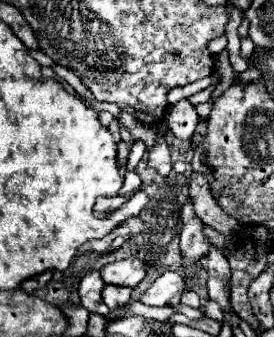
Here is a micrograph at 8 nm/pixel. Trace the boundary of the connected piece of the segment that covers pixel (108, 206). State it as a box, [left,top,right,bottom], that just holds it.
[94,193,134,217]

